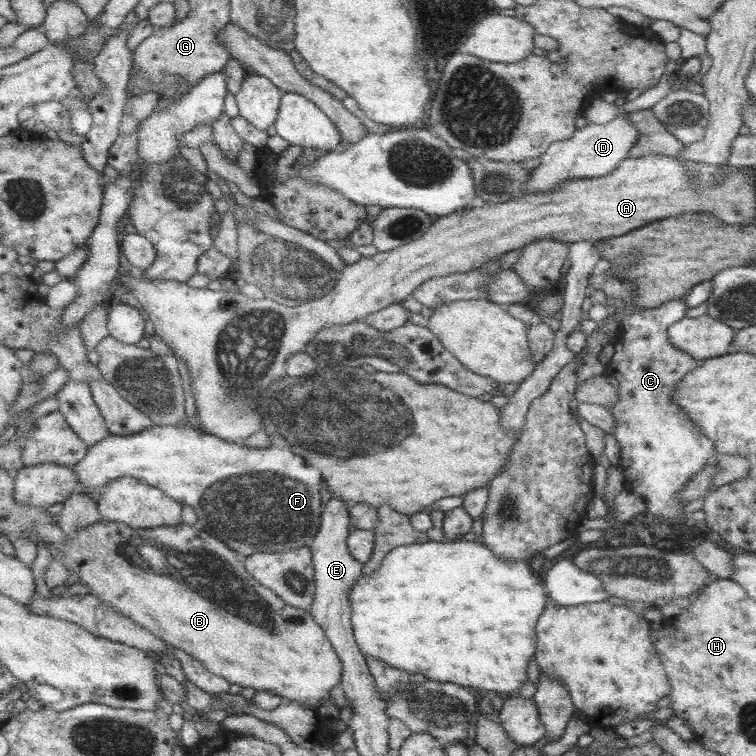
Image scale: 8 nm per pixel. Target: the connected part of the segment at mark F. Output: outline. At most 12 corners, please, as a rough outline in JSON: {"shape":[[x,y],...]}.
{"shape":[[190,425],[110,434],[72,467],[194,509],[242,557],[309,547],[319,470]]}

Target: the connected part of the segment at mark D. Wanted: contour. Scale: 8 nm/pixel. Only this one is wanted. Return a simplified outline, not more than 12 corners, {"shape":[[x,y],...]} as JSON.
{"shape":[[629,114],[539,156],[521,194],[609,174],[638,137]]}

